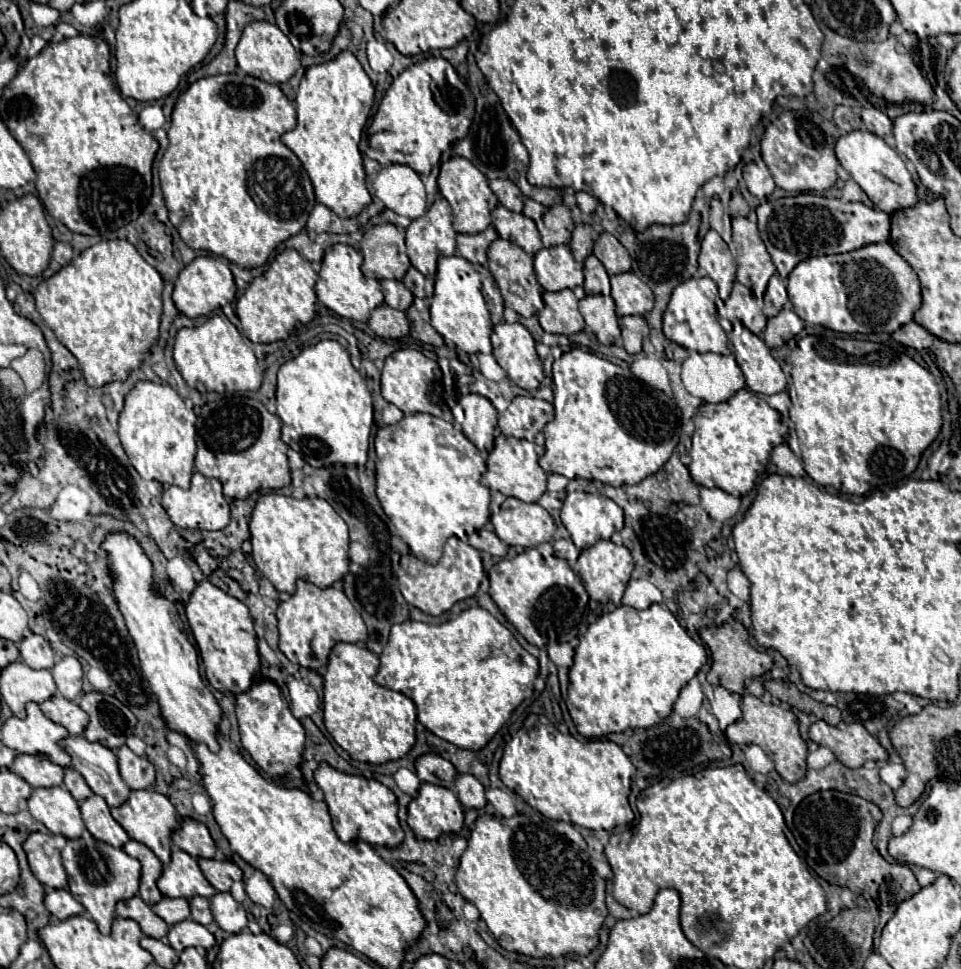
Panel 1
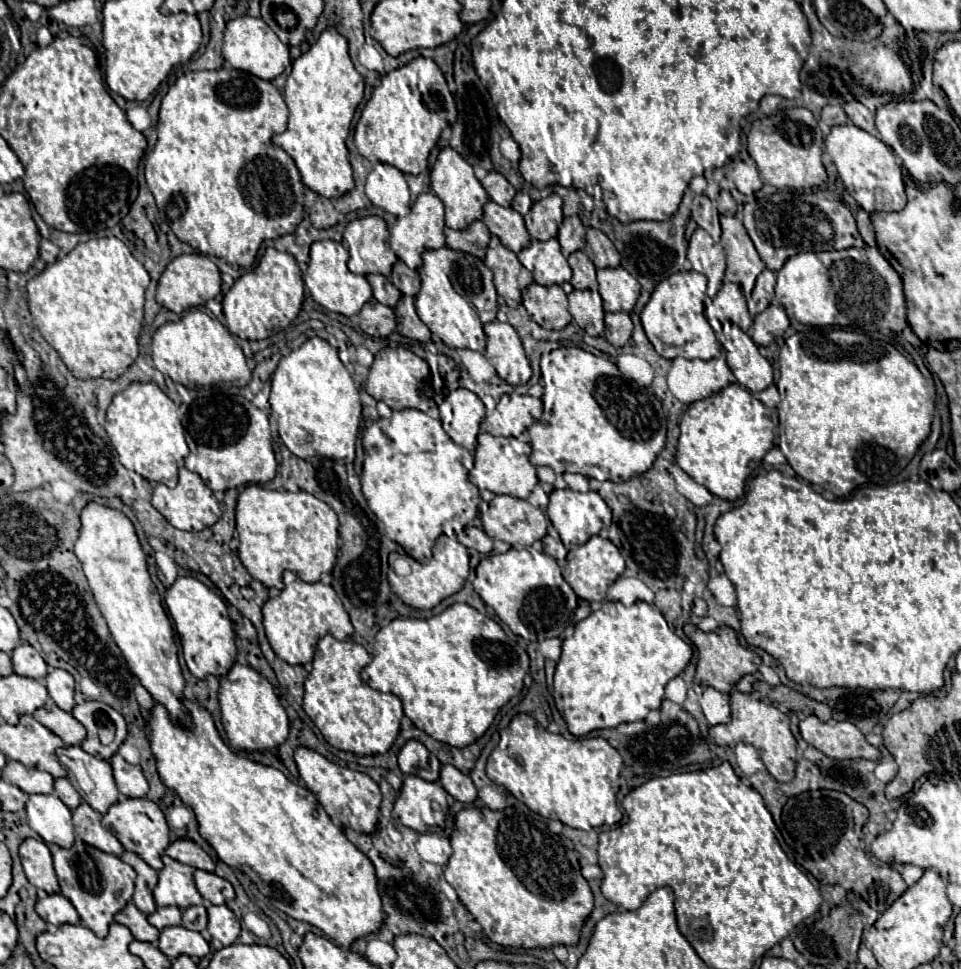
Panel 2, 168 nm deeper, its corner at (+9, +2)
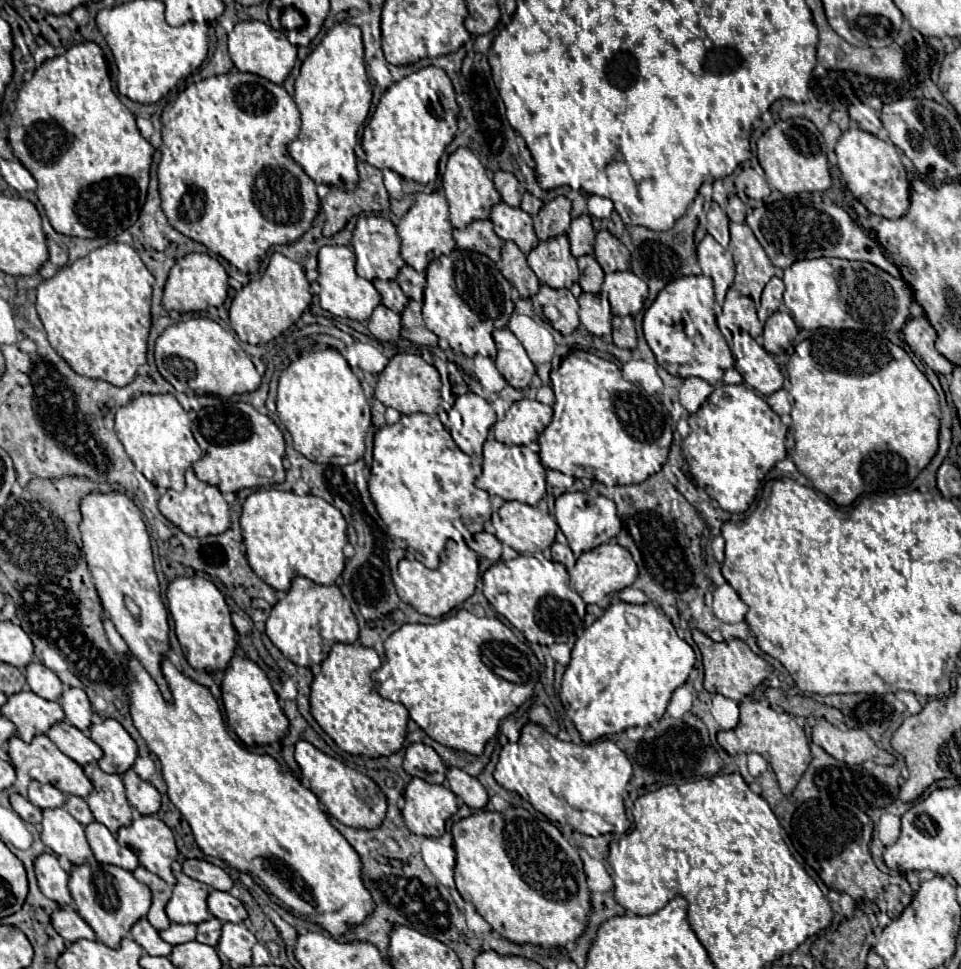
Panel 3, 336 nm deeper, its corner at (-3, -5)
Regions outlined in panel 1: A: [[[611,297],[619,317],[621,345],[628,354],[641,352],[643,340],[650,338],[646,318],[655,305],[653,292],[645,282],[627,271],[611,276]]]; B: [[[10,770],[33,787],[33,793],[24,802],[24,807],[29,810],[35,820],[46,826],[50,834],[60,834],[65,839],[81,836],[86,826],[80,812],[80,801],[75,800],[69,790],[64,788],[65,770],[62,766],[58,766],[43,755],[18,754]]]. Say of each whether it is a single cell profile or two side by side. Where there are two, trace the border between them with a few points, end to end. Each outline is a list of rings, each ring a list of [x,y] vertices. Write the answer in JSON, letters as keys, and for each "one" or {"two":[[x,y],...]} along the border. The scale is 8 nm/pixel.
{"A":{"two":[[619,318],[634,314],[642,315],[645,318]]},"B":{"two":[[63,785],[48,787],[33,788]]}}

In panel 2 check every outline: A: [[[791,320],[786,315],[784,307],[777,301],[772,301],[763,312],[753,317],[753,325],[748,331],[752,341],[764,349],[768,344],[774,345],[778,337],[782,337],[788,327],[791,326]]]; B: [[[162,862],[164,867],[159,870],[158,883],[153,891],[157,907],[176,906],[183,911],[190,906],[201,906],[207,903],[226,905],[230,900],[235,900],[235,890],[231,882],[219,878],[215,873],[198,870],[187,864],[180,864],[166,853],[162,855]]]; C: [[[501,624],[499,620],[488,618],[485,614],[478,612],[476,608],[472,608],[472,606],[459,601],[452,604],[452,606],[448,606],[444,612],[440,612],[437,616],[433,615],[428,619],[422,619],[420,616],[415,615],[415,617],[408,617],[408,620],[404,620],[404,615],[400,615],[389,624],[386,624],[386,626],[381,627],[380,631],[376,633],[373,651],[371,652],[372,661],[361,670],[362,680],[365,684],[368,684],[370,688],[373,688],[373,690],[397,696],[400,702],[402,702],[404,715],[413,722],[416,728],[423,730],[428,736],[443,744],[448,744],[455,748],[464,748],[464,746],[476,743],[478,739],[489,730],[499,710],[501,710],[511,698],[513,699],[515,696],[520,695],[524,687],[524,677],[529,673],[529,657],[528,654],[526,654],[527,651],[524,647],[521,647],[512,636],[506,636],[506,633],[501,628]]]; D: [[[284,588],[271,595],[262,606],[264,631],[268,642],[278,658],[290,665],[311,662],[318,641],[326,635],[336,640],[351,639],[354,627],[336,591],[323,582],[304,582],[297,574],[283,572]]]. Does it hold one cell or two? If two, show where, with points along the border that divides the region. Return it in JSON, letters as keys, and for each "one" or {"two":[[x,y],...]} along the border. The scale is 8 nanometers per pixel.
{"A":"one","B":{"two":[[195,869],[192,876],[195,888],[206,903]]},"C":"one","D":"one"}

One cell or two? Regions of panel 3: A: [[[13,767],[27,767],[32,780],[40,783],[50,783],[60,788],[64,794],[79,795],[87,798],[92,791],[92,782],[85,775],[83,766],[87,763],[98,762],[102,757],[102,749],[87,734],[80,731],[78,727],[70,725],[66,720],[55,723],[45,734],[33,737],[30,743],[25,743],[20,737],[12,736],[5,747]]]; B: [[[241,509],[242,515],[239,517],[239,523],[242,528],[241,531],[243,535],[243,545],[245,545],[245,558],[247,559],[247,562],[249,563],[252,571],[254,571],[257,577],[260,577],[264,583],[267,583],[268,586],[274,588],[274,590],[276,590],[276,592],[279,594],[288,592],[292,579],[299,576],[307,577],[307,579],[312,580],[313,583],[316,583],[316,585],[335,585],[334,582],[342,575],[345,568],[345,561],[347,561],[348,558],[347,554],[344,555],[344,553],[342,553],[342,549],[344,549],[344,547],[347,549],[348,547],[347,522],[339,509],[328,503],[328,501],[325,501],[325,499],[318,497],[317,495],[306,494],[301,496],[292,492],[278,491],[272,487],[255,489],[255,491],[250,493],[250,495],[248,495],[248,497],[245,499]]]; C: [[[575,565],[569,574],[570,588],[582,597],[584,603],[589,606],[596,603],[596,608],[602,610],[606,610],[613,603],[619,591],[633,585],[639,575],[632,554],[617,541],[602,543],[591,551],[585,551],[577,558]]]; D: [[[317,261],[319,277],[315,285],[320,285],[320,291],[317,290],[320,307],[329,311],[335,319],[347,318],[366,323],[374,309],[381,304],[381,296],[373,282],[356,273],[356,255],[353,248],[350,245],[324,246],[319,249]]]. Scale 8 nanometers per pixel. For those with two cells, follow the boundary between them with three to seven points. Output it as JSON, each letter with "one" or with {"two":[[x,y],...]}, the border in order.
{"A":{"two":[[45,733],[63,752],[82,766]]},"B":"one","C":"one","D":"one"}

